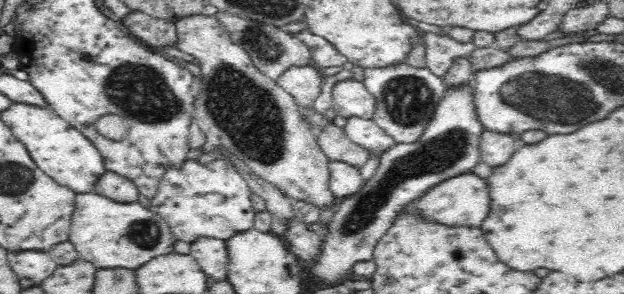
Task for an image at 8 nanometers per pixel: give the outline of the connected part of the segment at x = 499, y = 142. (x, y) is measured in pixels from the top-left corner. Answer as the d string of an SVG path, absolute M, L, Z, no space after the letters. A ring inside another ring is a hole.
M483 129L480 136L480 162L485 162L493 170L496 167L505 164L515 148L518 148L518 141L515 141L511 135L507 133L500 133L491 129Z

